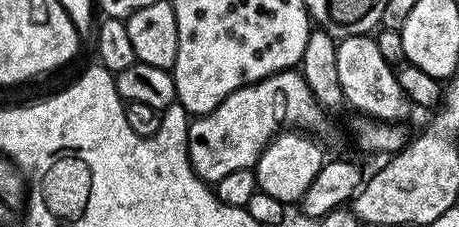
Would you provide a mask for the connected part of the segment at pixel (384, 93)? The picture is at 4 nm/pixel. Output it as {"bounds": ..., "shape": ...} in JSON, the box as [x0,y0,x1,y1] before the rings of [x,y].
{"bounds":[336,34,412,121],"shape":[[[369,34],[353,35],[337,40],[336,70],[340,77],[340,89],[343,100],[351,103],[363,116],[379,121],[402,121],[412,104],[400,87],[395,68],[380,54],[377,38]]]}

